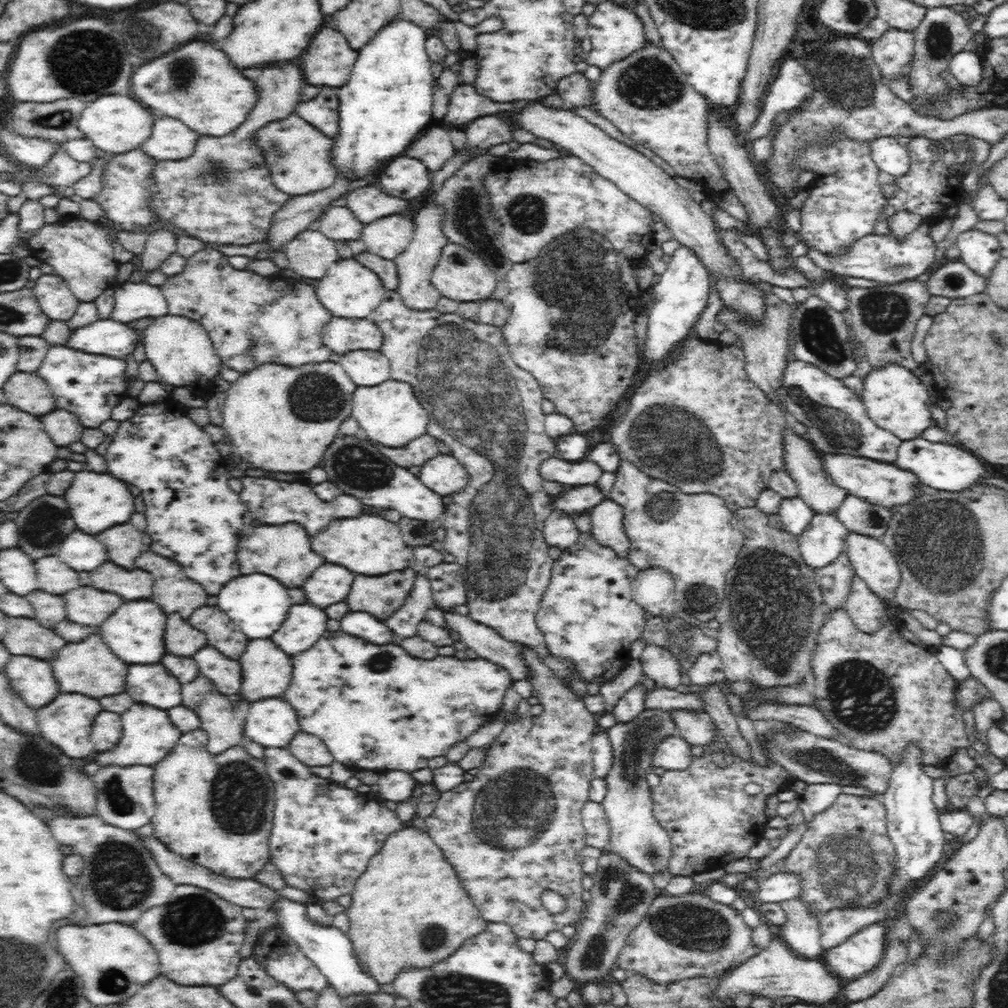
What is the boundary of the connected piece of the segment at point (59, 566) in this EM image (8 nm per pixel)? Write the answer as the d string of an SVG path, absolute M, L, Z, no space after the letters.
M58 556L36 559L36 574L40 590L50 594L66 594L72 588L80 586L80 576L68 568Z

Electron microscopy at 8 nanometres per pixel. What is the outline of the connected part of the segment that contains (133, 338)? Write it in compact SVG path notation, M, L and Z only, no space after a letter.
M98 319L88 326L73 330L69 336L68 345L70 348L82 350L87 353L103 354L114 358L125 359L133 352L136 344L142 340L142 333L132 329L128 323L116 322L115 320Z

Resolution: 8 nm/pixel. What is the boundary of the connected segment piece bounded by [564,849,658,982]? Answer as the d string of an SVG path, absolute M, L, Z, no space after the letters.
M602 850L603 859L598 859L598 868L593 874L590 900L581 914L577 932L565 947L564 964L566 976L578 982L592 982L596 978L608 978L612 964L620 950L626 946L630 931L644 918L649 906L658 897L652 876L630 866L626 859L614 851Z

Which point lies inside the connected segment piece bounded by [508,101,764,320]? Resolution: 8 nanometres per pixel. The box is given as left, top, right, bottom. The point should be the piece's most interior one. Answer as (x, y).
(633, 173)

